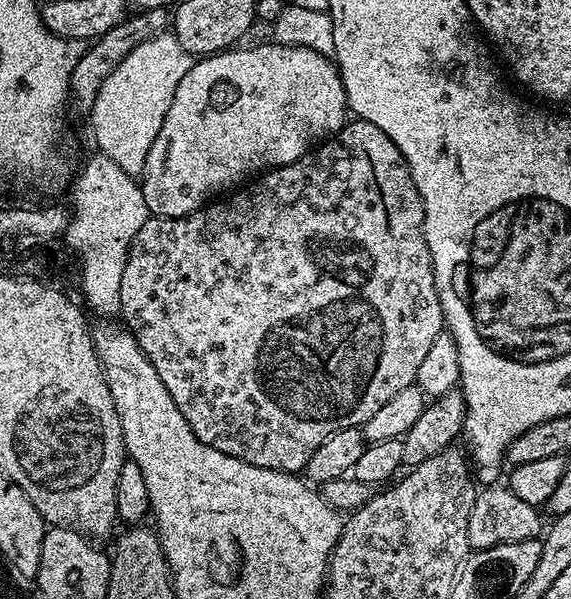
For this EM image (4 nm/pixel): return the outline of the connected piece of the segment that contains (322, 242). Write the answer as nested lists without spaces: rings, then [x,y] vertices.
[[[360,120],[346,121],[336,134],[326,138],[324,142],[310,150],[297,162],[286,166],[274,166],[264,171],[256,180],[242,185],[220,200],[214,200],[202,206],[193,214],[182,218],[150,216],[147,224],[143,224],[143,228],[139,228],[139,236],[135,236],[129,249],[127,268],[123,268],[123,284],[119,284],[119,300],[121,301],[120,317],[125,318],[126,322],[124,325],[129,333],[135,336],[139,348],[143,348],[147,360],[151,360],[151,364],[155,364],[155,372],[159,372],[159,380],[163,380],[167,392],[171,392],[171,400],[175,400],[179,412],[183,412],[183,420],[187,420],[187,424],[191,424],[191,432],[195,432],[195,436],[199,436],[199,440],[203,440],[203,444],[207,444],[211,448],[219,448],[219,452],[223,452],[227,456],[235,456],[247,464],[255,464],[259,468],[282,470],[288,474],[304,471],[307,460],[311,460],[311,456],[315,456],[315,448],[319,448],[319,444],[323,444],[323,440],[327,440],[327,436],[331,436],[343,428],[364,427],[365,422],[371,420],[371,416],[375,416],[375,412],[379,412],[379,408],[383,408],[383,404],[387,404],[387,400],[391,400],[391,396],[396,396],[399,392],[403,392],[403,388],[414,385],[419,372],[419,364],[423,364],[423,359],[427,357],[431,344],[435,344],[435,336],[442,334],[445,326],[443,308],[439,304],[439,292],[435,288],[431,252],[427,248],[425,239],[425,209],[423,200],[415,188],[415,180],[411,176],[409,166],[405,163],[404,156],[399,152],[399,148],[395,148],[395,144],[387,136],[387,132],[379,132],[379,128],[375,128],[375,124]]]

